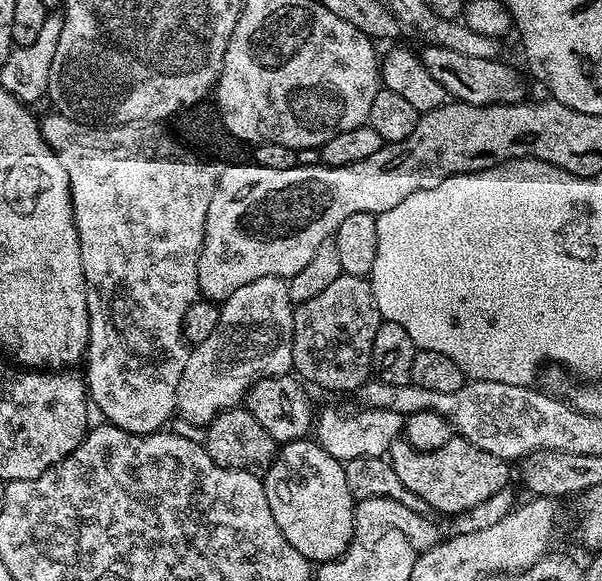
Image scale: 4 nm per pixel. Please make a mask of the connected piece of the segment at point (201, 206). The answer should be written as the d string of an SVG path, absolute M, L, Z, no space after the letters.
M52 114L53 116L41 116L39 123L41 125L41 133L47 142L47 146L51 146L51 150L59 158L59 162L63 162L63 170L67 170L67 178L69 179L69 189L71 190L71 202L73 203L73 217L75 218L75 226L79 234L79 250L83 258L83 274L85 275L85 289L87 290L87 306L89 307L89 346L83 357L83 379L87 385L87 391L90 401L99 406L104 419L108 423L113 424L117 428L123 429L124 432L130 432L136 436L146 436L148 432L159 432L166 427L165 424L177 412L177 391L179 390L179 378L183 378L183 366L187 366L187 358L191 351L191 345L185 338L185 315L187 310L199 298L201 287L199 286L199 258L201 257L201 247L205 241L205 223L207 222L207 210L211 206L211 198L213 192L217 188L217 176L212 172L207 165L206 161L202 159L196 151L188 152L183 145L180 144L180 139L172 140L167 133L164 132L164 127L158 126L153 122L138 122L135 124L111 124L108 126L98 126L95 124L83 124L80 120L72 120L60 114Z

